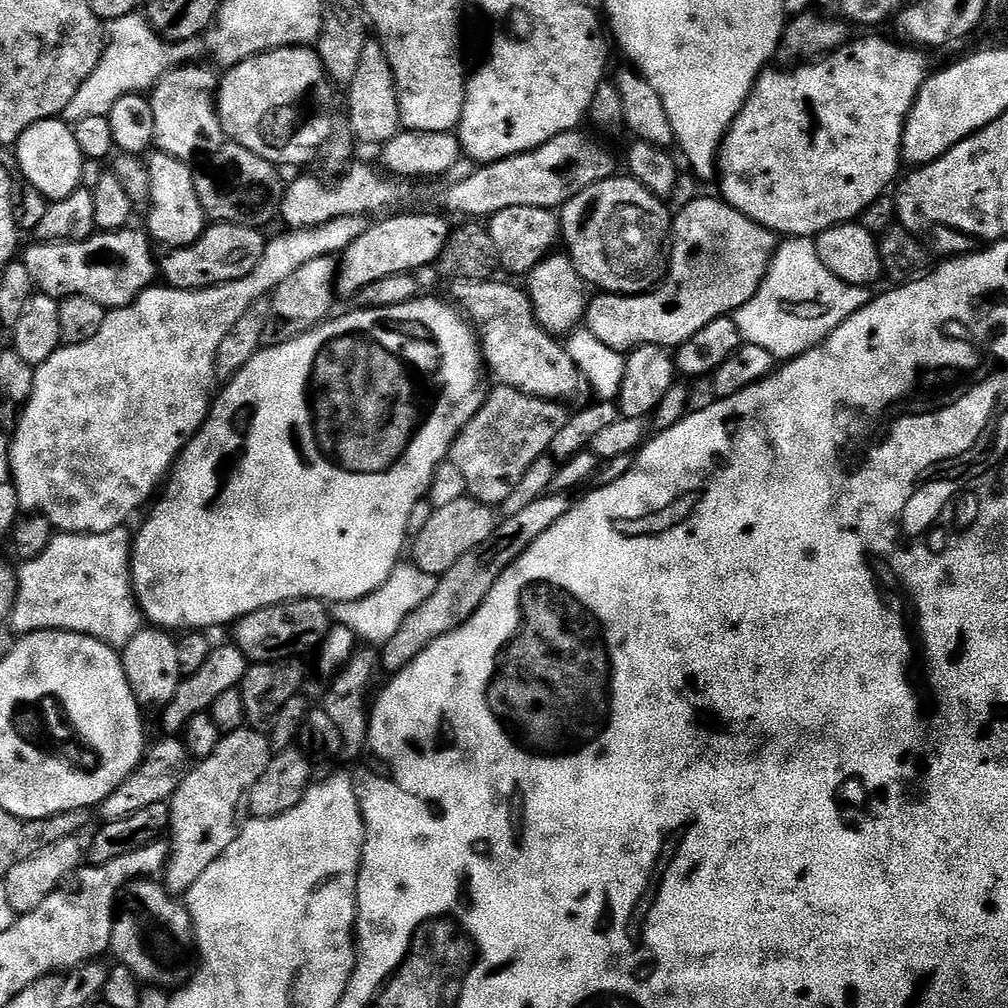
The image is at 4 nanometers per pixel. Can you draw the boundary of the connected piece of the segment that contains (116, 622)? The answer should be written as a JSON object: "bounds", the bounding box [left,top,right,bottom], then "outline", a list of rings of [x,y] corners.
{"bounds":[10,527,142,650],"outline":[[[127,527],[102,534],[60,532],[37,560],[19,565],[18,594],[10,625],[16,634],[77,632],[122,650],[142,627],[142,613],[132,588],[133,533]]]}

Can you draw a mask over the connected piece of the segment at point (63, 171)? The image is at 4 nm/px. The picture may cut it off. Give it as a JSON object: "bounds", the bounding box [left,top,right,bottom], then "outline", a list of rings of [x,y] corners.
{"bounds":[14,119,84,202],"outline":[[[63,119],[43,120],[18,138],[14,145],[15,167],[25,176],[27,187],[38,190],[49,202],[70,198],[84,183],[84,155],[78,150],[78,138],[73,125]]]}

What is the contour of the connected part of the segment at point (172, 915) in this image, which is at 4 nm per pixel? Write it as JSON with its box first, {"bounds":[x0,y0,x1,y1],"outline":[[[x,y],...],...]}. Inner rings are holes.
{"bounds":[111,878,198,990],"outline":[[[141,878],[127,884],[118,897],[112,922],[111,955],[116,955],[121,965],[135,974],[141,985],[149,988],[179,990],[192,979],[198,964],[198,949],[192,930],[192,915],[177,897],[173,896],[163,883],[152,878]]]}

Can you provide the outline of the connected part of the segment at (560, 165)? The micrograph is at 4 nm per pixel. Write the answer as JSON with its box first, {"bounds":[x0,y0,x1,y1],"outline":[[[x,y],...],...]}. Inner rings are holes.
{"bounds":[443,130,618,218],"outline":[[[577,130],[575,132],[567,132],[566,134],[562,134],[558,138],[554,138],[550,142],[546,142],[542,146],[538,146],[534,150],[530,150],[529,152],[523,152],[522,154],[518,154],[517,156],[511,156],[510,158],[506,158],[505,160],[495,160],[492,164],[486,164],[480,167],[477,167],[476,172],[470,176],[470,178],[466,179],[466,182],[461,182],[458,186],[450,186],[445,187],[443,189],[444,193],[444,204],[449,208],[452,212],[457,212],[460,216],[468,216],[464,218],[480,218],[476,216],[484,216],[483,218],[490,218],[494,214],[498,214],[502,210],[510,210],[510,206],[534,206],[535,208],[551,208],[553,210],[559,210],[563,208],[566,202],[570,202],[574,199],[576,195],[582,190],[586,190],[590,186],[594,186],[598,182],[602,182],[603,180],[608,180],[610,177],[617,175],[618,168],[616,168],[616,160],[611,156],[610,153],[607,152],[606,149],[603,148],[600,144],[595,144],[594,141],[591,140],[588,136],[583,136],[583,131]]]}

